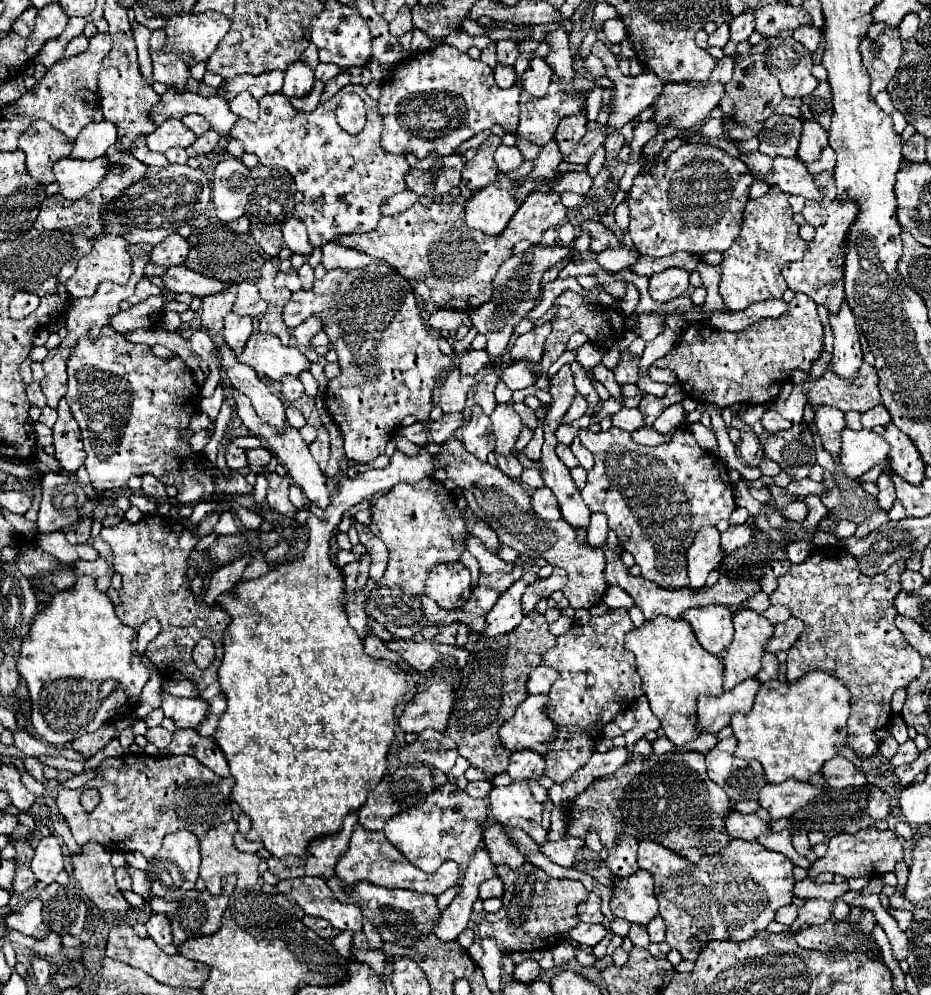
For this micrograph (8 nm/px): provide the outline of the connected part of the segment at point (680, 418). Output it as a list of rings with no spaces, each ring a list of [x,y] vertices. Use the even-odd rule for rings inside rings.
[[[675,403],[675,405],[667,407],[667,409],[659,415],[659,419],[655,421],[653,429],[659,431],[659,433],[669,433],[673,427],[685,423],[685,419],[687,419],[687,413],[685,413],[683,405],[681,405],[681,403]]]

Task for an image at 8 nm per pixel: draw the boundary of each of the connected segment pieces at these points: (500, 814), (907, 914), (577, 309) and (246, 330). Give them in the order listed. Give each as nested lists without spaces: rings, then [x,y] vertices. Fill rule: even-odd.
[[[515,781],[507,787],[493,787],[491,813],[501,825],[523,829],[535,843],[543,843],[547,831],[541,827],[543,807],[535,801],[527,781]]]
[[[889,909],[889,915],[897,921],[897,925],[903,929],[903,931],[907,931],[907,927],[911,925],[911,919],[913,919],[913,915],[911,915],[911,911],[907,911],[907,909]]]
[[[565,291],[563,295],[559,295],[555,299],[555,305],[559,309],[559,317],[551,321],[553,325],[553,331],[551,335],[547,337],[547,343],[545,343],[545,349],[543,349],[543,359],[541,359],[541,367],[549,367],[553,361],[557,361],[559,355],[565,353],[565,343],[569,341],[569,337],[575,333],[575,331],[581,331],[589,337],[589,341],[593,345],[597,345],[599,349],[611,349],[619,339],[621,335],[625,333],[625,317],[615,311],[615,309],[609,309],[609,307],[601,307],[597,311],[589,311],[587,307],[583,307],[583,301],[577,293],[571,293],[571,291]]]
[[[229,313],[225,317],[225,327],[223,327],[223,337],[229,343],[229,347],[241,355],[245,349],[245,343],[249,339],[249,335],[253,333],[251,329],[251,317],[241,317],[235,313]]]

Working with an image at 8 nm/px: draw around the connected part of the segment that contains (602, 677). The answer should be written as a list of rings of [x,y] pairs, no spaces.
[[[609,609],[599,617],[591,617],[585,625],[573,625],[557,637],[557,645],[543,655],[543,665],[553,667],[559,679],[553,683],[547,699],[547,717],[555,723],[555,739],[545,759],[545,775],[555,783],[563,783],[581,769],[595,753],[595,739],[617,713],[631,707],[641,695],[641,679],[635,671],[635,657],[625,651],[623,639],[633,629],[625,609]]]

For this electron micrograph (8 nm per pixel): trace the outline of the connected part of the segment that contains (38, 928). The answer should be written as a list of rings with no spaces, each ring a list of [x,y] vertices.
[[[39,899],[27,903],[25,907],[21,907],[15,913],[9,913],[5,917],[5,925],[9,929],[17,929],[23,935],[31,935],[35,939],[45,939],[51,933],[49,927],[41,919],[41,901]]]

